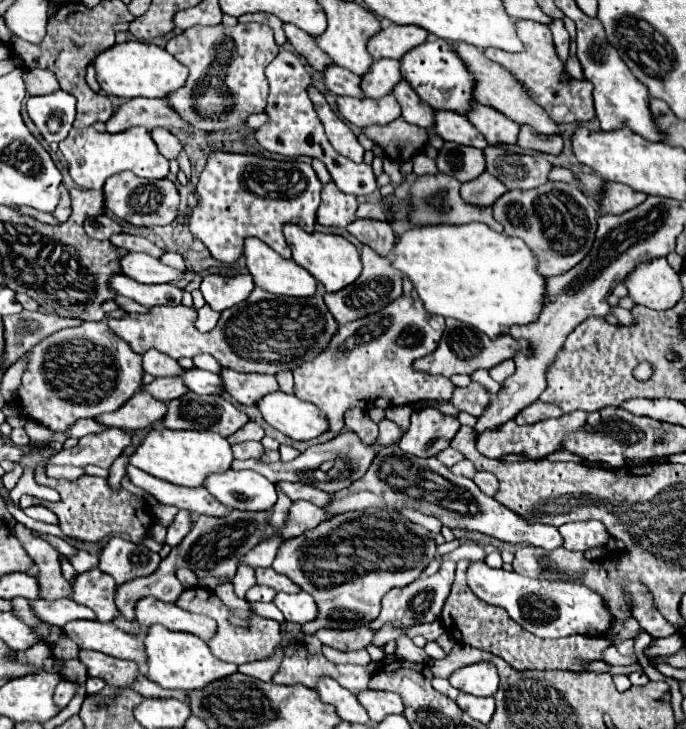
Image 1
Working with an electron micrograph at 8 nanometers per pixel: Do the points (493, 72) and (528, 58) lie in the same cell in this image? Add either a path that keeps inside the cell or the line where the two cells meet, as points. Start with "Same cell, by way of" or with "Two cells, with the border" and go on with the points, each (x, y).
Two cells, with the border (483, 50), (487, 59), (505, 67), (521, 83), (524, 92), (536, 104), (543, 107), (547, 115), (558, 124)

